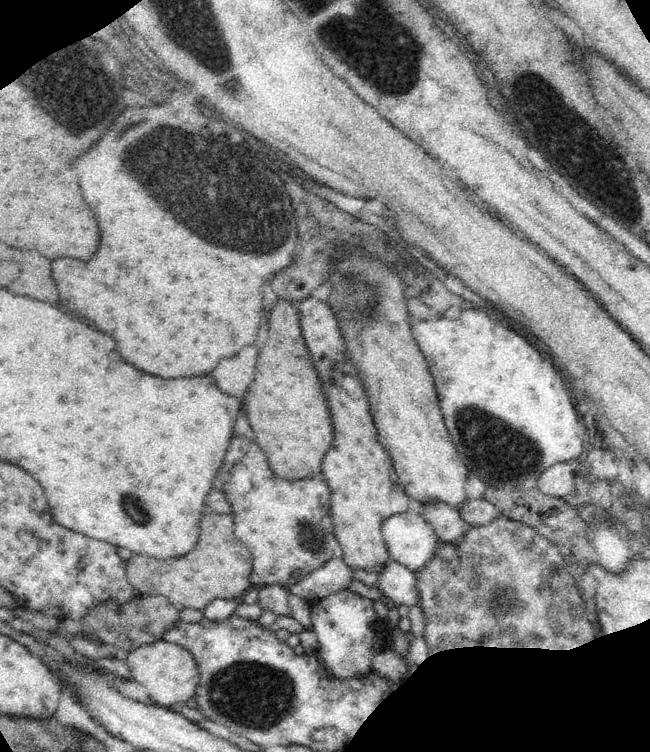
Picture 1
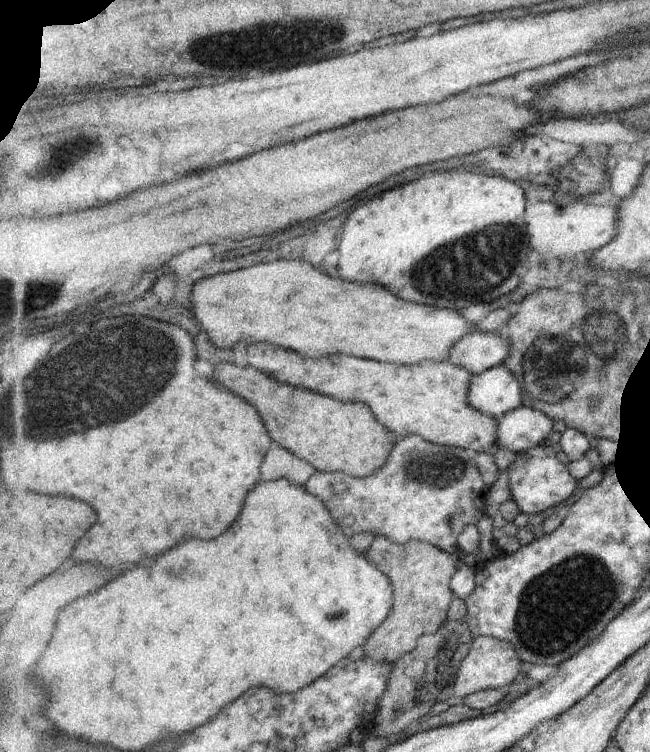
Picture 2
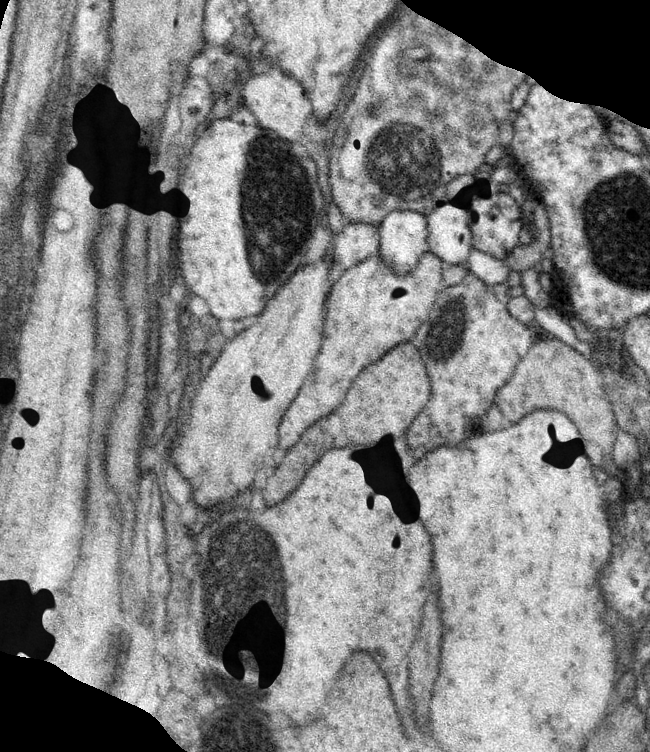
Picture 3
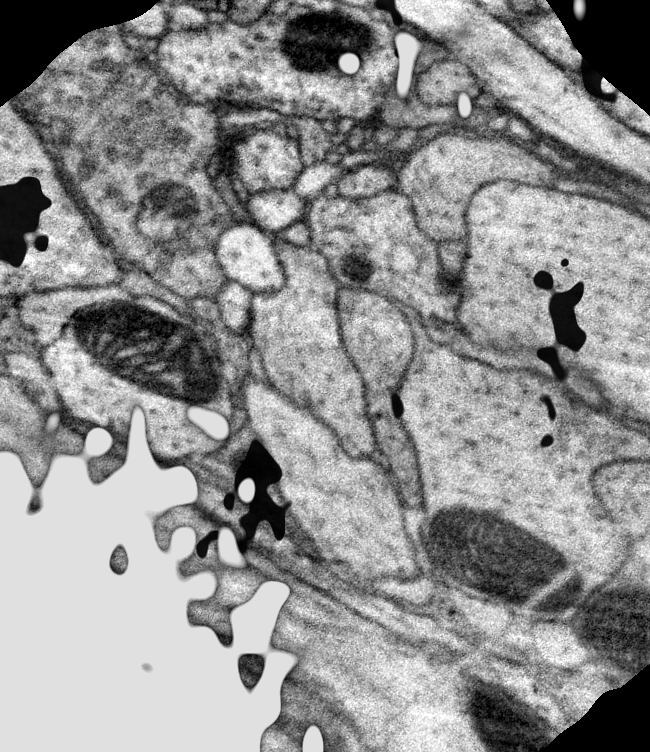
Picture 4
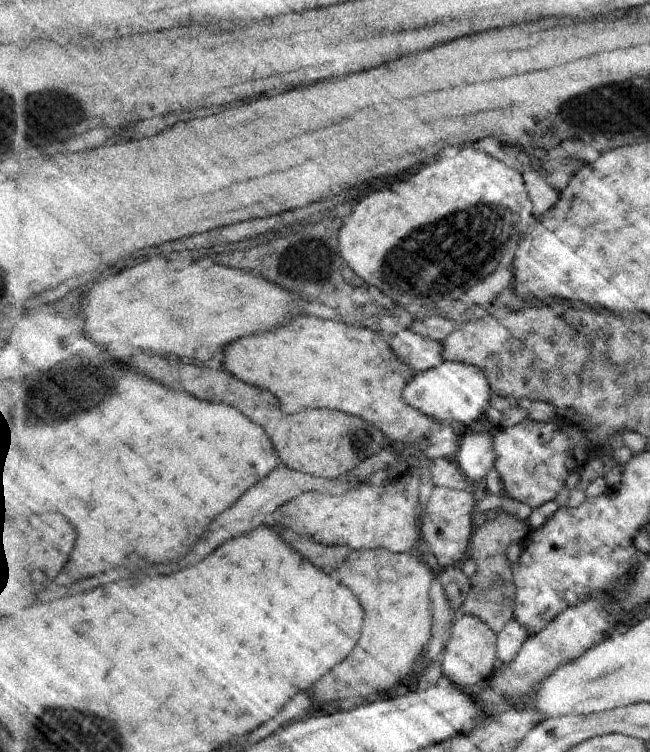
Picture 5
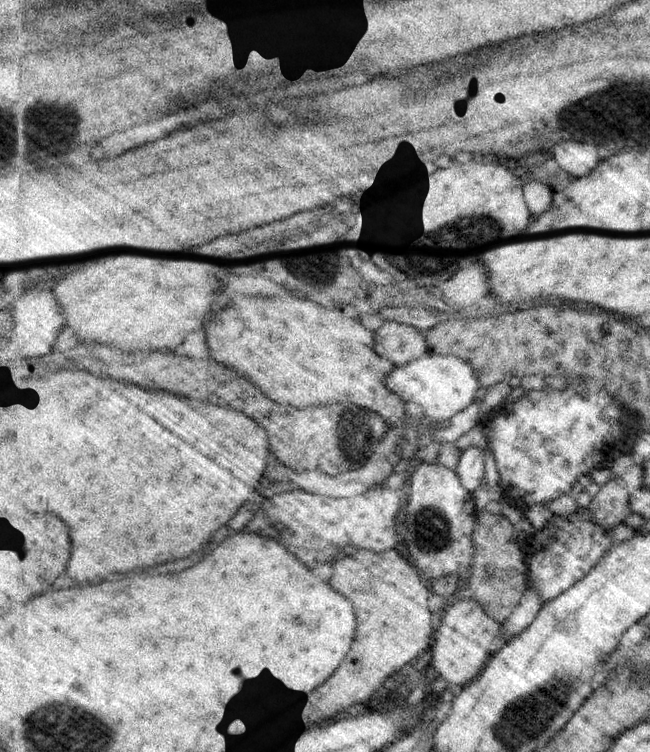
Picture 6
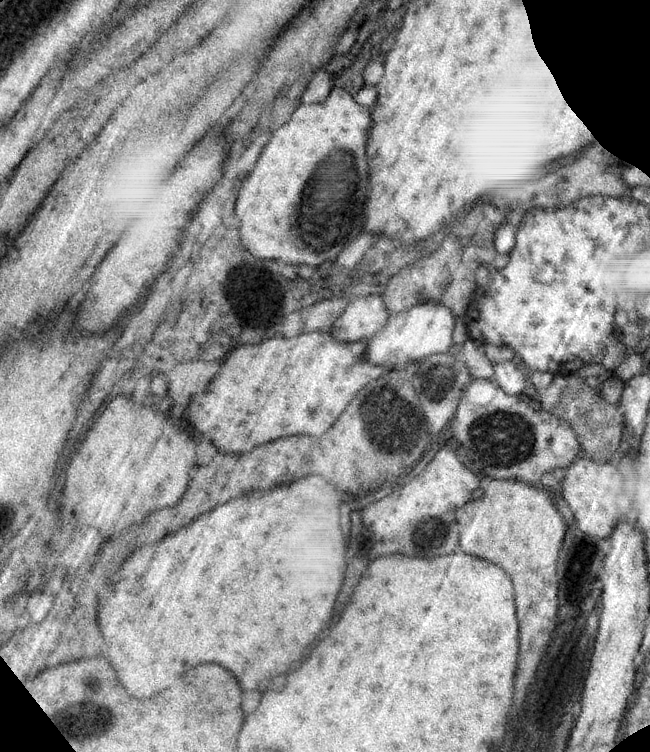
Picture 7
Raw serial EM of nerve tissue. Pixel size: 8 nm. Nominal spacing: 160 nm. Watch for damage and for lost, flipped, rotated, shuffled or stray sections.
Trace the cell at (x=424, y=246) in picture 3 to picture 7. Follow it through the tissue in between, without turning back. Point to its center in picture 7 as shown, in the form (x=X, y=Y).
(x=411, y=335)

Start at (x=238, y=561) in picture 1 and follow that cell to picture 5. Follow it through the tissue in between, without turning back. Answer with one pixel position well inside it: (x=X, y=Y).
(x=399, y=627)

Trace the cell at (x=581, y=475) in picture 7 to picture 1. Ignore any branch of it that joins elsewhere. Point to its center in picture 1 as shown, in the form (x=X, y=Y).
(x=170, y=675)

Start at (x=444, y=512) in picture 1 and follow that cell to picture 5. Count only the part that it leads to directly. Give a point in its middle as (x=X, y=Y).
(x=422, y=355)

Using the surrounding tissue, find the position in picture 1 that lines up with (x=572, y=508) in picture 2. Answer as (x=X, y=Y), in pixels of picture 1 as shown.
(x=343, y=655)

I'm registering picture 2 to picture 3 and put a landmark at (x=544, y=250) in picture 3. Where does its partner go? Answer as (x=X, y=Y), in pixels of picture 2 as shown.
(x=526, y=529)

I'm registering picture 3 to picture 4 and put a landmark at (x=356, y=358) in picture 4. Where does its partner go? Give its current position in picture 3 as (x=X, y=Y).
(x=356, y=395)

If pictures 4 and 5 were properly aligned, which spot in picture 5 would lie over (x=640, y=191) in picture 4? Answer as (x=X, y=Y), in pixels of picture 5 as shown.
(x=266, y=736)

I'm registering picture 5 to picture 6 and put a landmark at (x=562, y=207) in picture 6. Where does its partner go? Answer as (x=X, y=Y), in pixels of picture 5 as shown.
(x=561, y=193)

